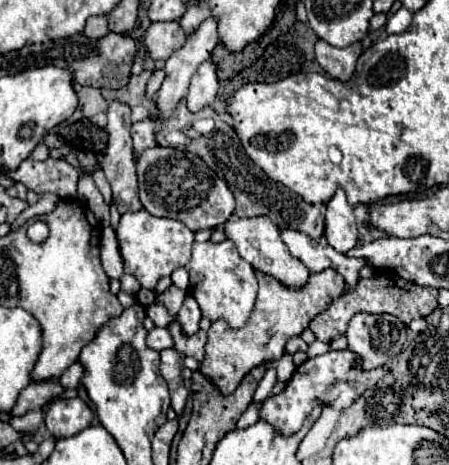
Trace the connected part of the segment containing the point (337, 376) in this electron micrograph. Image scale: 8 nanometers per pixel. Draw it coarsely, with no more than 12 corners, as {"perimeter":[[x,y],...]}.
{"perimeter":[[352,350],[300,364],[260,420],[294,434],[324,404],[344,410],[388,374]]}

